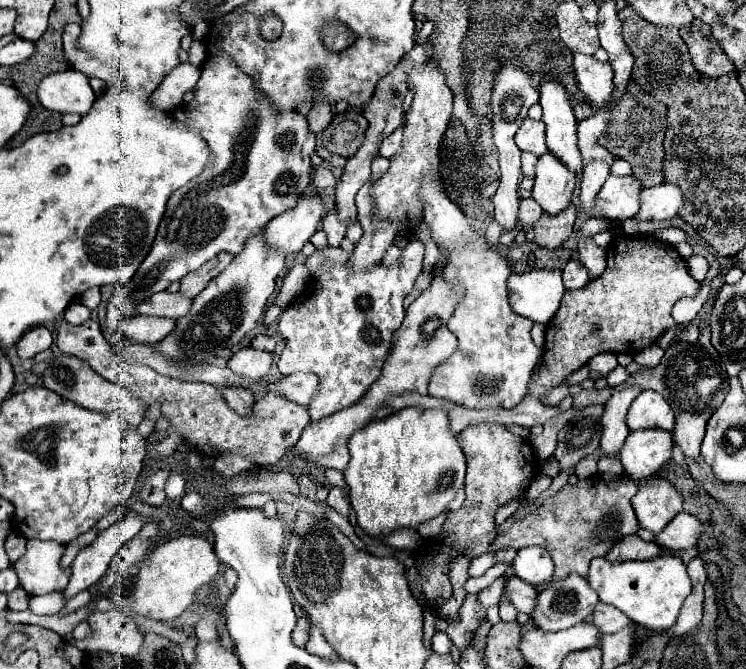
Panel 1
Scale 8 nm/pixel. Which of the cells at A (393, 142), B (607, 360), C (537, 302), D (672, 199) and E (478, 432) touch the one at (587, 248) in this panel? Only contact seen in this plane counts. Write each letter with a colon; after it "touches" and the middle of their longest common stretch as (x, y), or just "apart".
A: apart
B: apart
C: apart
D: apart
E: apart

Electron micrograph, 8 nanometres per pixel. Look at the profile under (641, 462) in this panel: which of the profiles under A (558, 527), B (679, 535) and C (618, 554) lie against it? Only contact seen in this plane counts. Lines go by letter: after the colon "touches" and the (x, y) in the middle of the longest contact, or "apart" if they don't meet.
A: touches (631, 478)
B: apart
C: apart

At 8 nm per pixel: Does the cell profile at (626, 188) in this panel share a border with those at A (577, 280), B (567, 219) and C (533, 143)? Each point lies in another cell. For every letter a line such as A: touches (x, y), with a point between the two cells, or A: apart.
A: apart
B: apart
C: apart

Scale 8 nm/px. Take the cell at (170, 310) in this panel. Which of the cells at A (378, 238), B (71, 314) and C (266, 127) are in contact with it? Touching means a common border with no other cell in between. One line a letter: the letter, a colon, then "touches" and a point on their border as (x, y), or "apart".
A: apart
B: apart
C: touches (149, 297)

